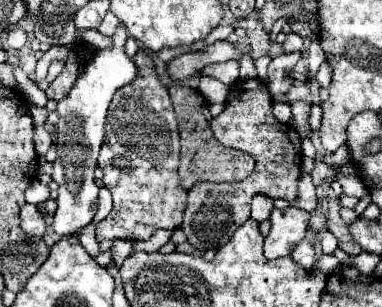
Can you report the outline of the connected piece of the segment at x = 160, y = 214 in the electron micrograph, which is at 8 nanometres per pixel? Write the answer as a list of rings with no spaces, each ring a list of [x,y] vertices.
[[[138,50],[134,56],[134,64],[138,66],[138,74],[130,86],[122,86],[116,90],[106,122],[106,138],[100,148],[98,166],[102,168],[104,186],[112,192],[114,208],[96,226],[96,238],[102,240],[148,240],[158,228],[178,228],[182,224],[182,212],[186,208],[186,190],[178,184],[178,156],[180,156],[180,140],[178,140],[178,122],[172,110],[172,102],[168,96],[168,88],[162,84],[156,74],[156,66],[152,56],[146,50]]]

